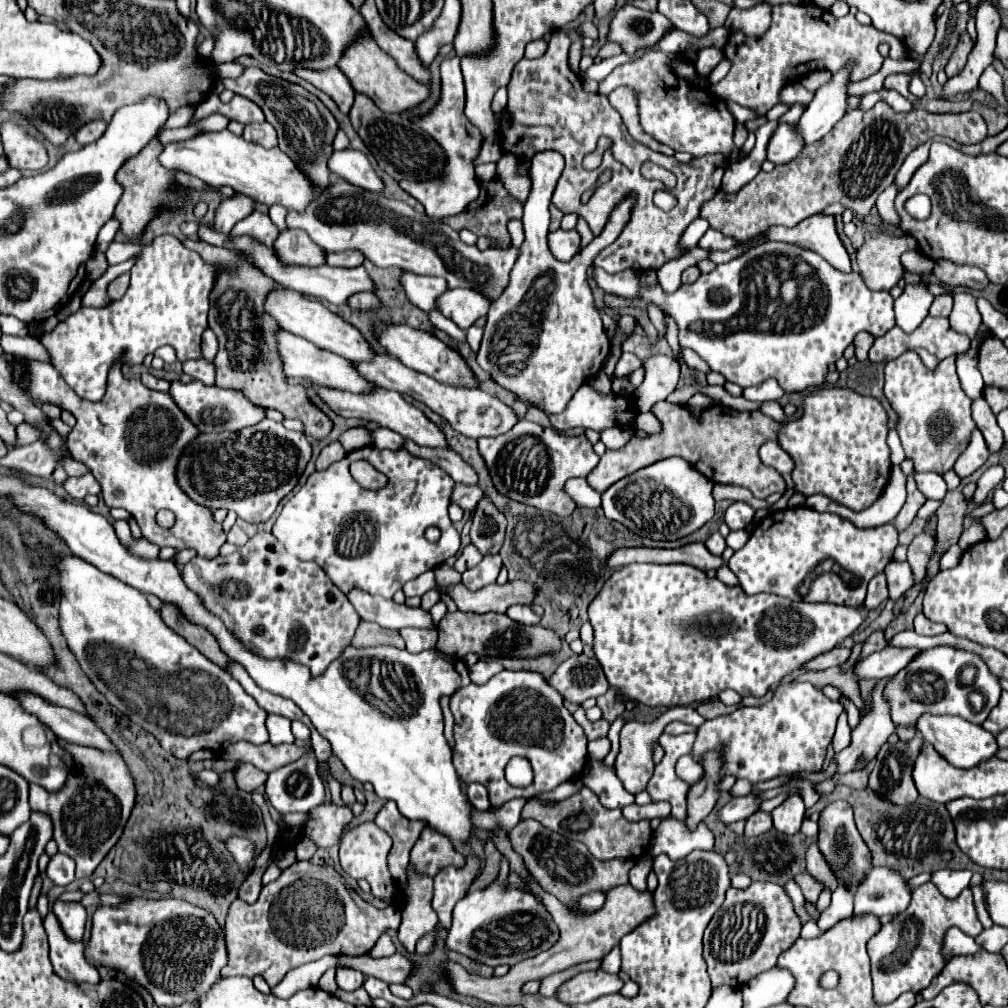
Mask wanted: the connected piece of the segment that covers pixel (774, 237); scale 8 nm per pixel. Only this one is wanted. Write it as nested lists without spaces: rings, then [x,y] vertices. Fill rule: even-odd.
[[[816,213],[804,221],[800,221],[794,227],[768,227],[762,235],[758,235],[764,241],[782,241],[790,245],[798,245],[808,251],[816,251],[822,255],[832,267],[836,267],[842,273],[850,273],[850,257],[836,233],[836,223],[832,215]]]

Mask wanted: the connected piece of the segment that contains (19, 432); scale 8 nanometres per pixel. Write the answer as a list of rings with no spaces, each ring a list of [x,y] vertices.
[[[26,423],[18,425],[16,427],[16,447],[18,445],[28,445],[28,443],[34,443],[38,439],[38,435],[34,435],[32,427],[28,427]]]

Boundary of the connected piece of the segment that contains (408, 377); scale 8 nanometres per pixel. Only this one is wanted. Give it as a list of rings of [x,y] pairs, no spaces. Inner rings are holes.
[[[376,353],[372,363],[356,363],[356,367],[366,379],[376,383],[378,387],[400,391],[402,395],[410,395],[412,399],[428,405],[434,413],[442,415],[452,425],[452,429],[456,429],[458,433],[462,433],[466,437],[474,437],[474,439],[498,437],[498,435],[504,435],[508,429],[512,429],[518,423],[518,415],[512,407],[508,407],[506,403],[502,403],[496,397],[490,397],[482,389],[464,389],[464,387],[452,387],[452,385],[438,383],[436,379],[432,379],[424,373],[404,367],[392,355]]]

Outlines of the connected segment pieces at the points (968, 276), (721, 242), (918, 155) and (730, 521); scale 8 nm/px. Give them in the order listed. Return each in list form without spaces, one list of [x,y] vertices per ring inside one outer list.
[[[944,259],[936,261],[936,267],[932,273],[946,287],[966,287],[966,289],[984,291],[990,283],[984,271],[976,267],[968,267],[968,265],[954,265]]]
[[[709,228],[704,237],[700,239],[698,247],[702,249],[718,249],[718,251],[728,251],[732,247],[738,247],[738,245],[748,245],[750,241],[738,241],[738,239],[732,239],[732,237],[724,237],[718,230]]]
[[[932,139],[930,141],[926,141],[924,145],[920,145],[920,147],[916,147],[906,159],[904,159],[904,163],[902,163],[902,167],[900,167],[900,171],[898,171],[898,175],[896,175],[896,185],[898,185],[898,189],[902,189],[906,183],[908,183],[908,179],[914,175],[914,171],[928,159],[928,149],[930,149],[930,143],[932,143]]]
[[[732,503],[724,513],[724,523],[730,529],[746,529],[754,517],[754,509],[748,503]]]

